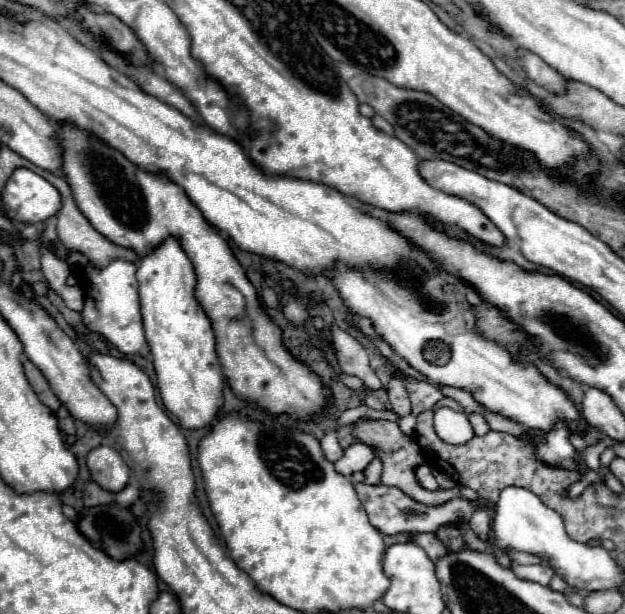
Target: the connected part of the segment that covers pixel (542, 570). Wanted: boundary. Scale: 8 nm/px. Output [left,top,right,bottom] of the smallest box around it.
[512,562,554,584]

